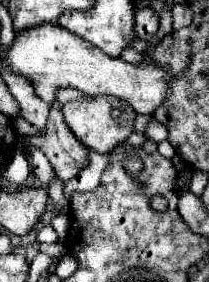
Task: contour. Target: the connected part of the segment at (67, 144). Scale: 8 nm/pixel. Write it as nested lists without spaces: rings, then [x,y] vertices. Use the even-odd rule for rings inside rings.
[[[54,101],[50,105],[46,135],[30,137],[30,141],[44,151],[56,171],[56,177],[64,183],[76,177],[88,161],[88,149],[82,147],[82,143],[78,143],[78,137],[70,133],[70,127],[66,127],[60,101]]]

